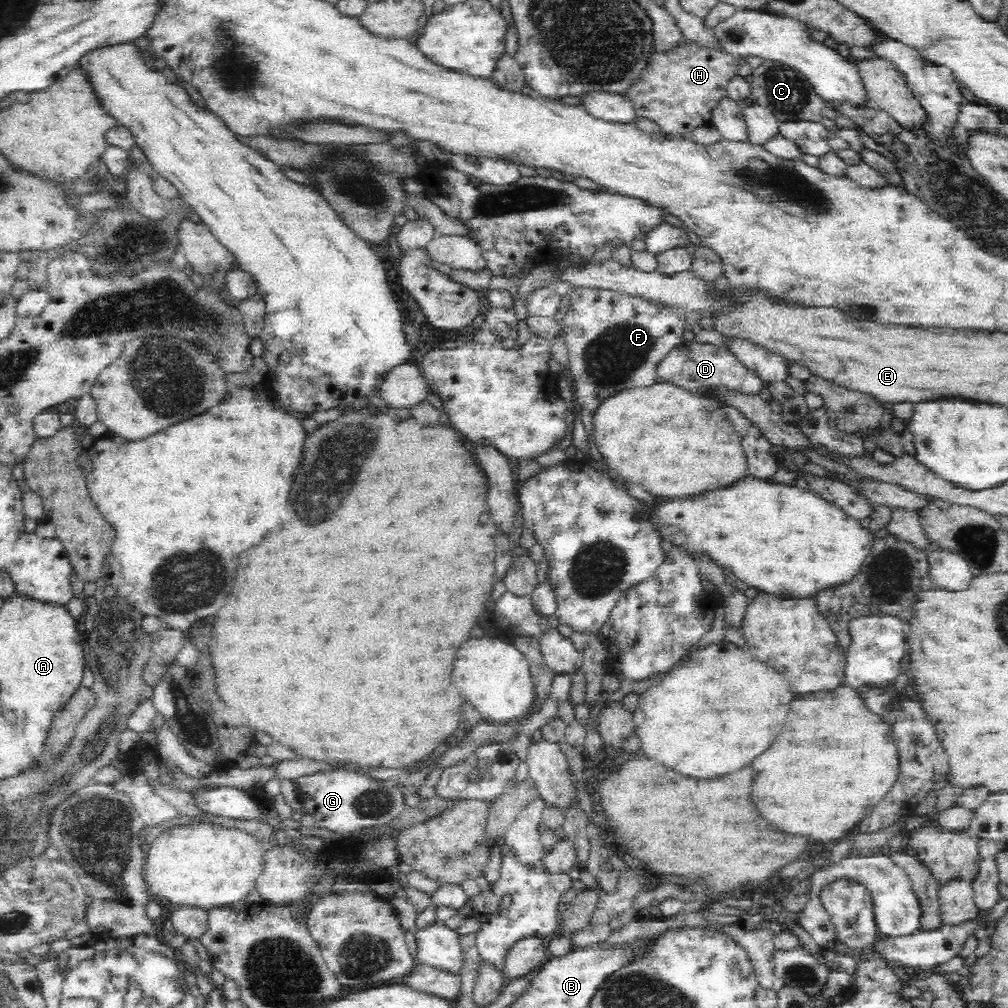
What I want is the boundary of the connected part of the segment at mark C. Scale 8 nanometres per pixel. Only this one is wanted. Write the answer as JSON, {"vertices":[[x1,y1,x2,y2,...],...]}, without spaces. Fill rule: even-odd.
{"vertices":[[764,60,760,66,751,70,748,82,751,88,751,100,767,108,779,123,822,120,822,110,828,107,826,101,816,93,810,82,800,71,786,66,782,62]]}

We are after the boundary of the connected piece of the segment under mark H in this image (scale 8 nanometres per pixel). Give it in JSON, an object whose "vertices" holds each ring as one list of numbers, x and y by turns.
{"vertices":[[683,37,667,51,656,50,656,53,650,56,650,62,640,74,640,78,632,82,622,95,631,102,636,117,656,122,663,133,683,136,701,125,710,123,712,110,727,97,728,84,739,76,740,64,741,58,728,54,719,46,704,46]]}

